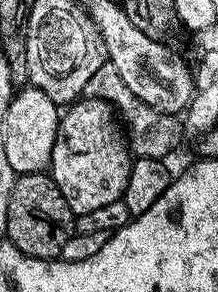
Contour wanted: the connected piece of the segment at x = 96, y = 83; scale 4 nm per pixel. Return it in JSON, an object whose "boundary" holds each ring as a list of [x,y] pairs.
{"boundary":[[[106,62],[85,85],[82,95],[93,100],[104,100],[120,114],[122,121],[128,128],[129,150],[135,158],[163,160],[167,158],[175,147],[179,144],[179,136],[181,137],[181,120],[174,113],[155,112],[139,98],[134,96],[129,90],[129,86],[125,86],[125,82],[121,82],[121,78],[117,74],[117,66],[113,66],[110,62]]]}

